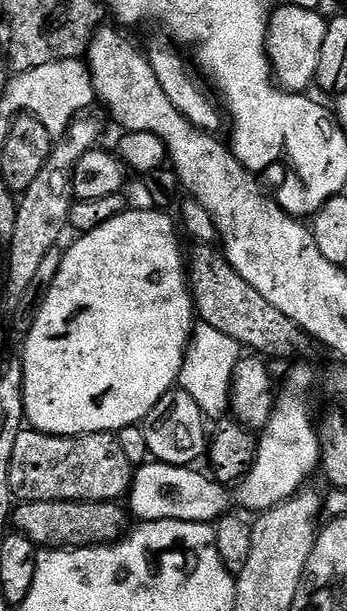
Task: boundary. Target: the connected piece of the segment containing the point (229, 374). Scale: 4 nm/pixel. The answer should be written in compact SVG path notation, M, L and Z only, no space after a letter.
M202 322L192 328L192 340L188 344L184 371L179 374L180 390L193 397L206 418L222 418L230 408L231 383L236 366L243 357L242 346L218 329Z

